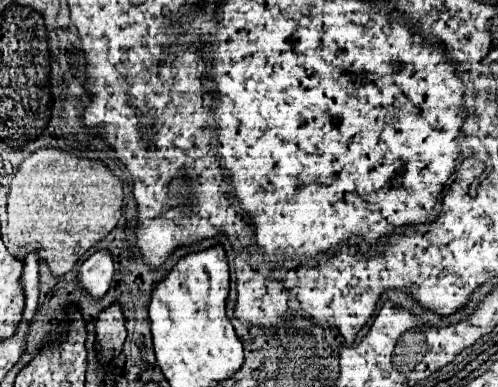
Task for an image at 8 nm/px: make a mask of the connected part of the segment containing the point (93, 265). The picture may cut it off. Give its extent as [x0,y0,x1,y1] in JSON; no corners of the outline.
[78,250,114,300]

